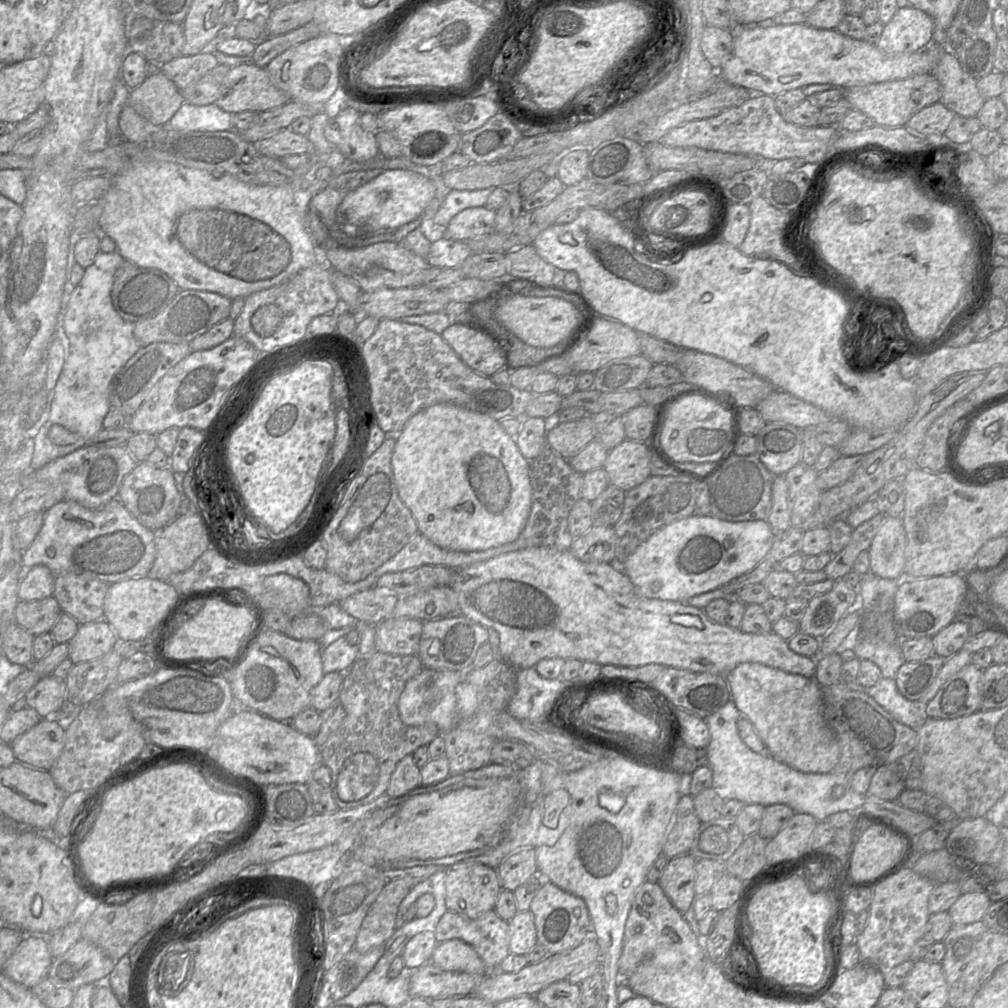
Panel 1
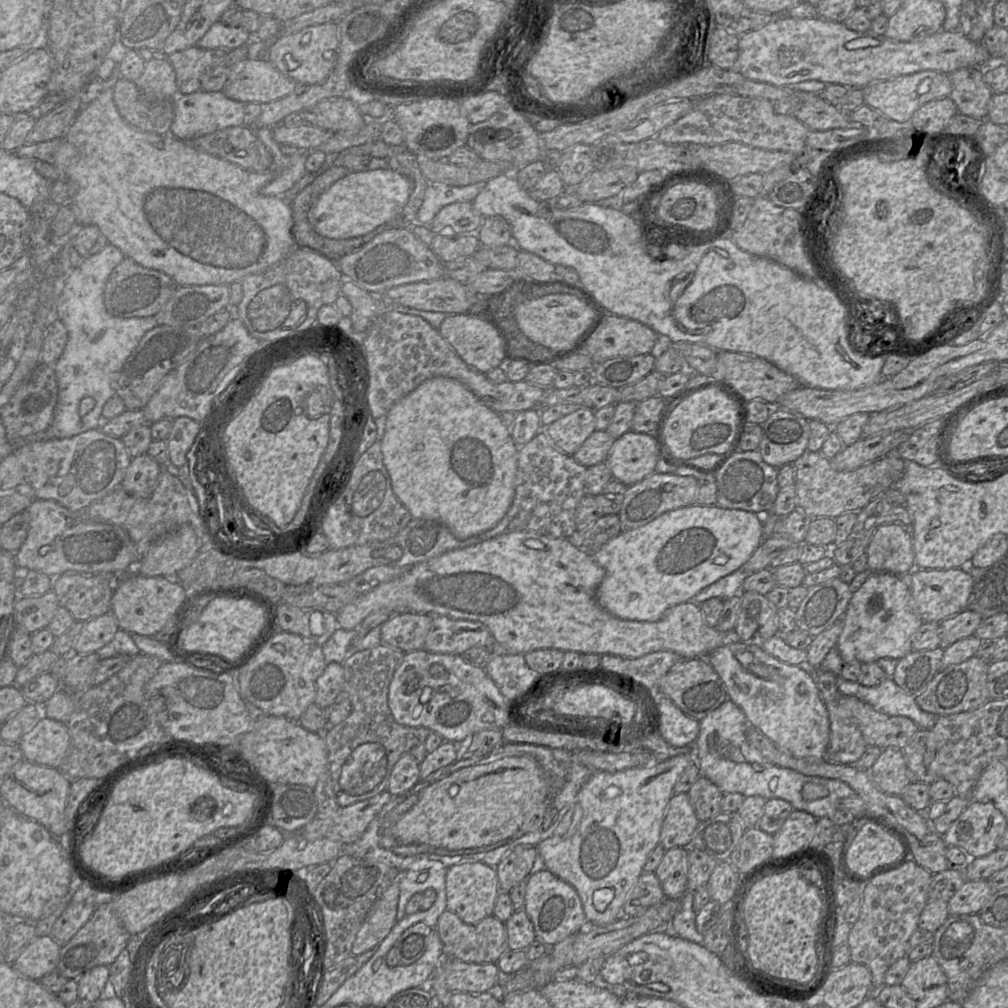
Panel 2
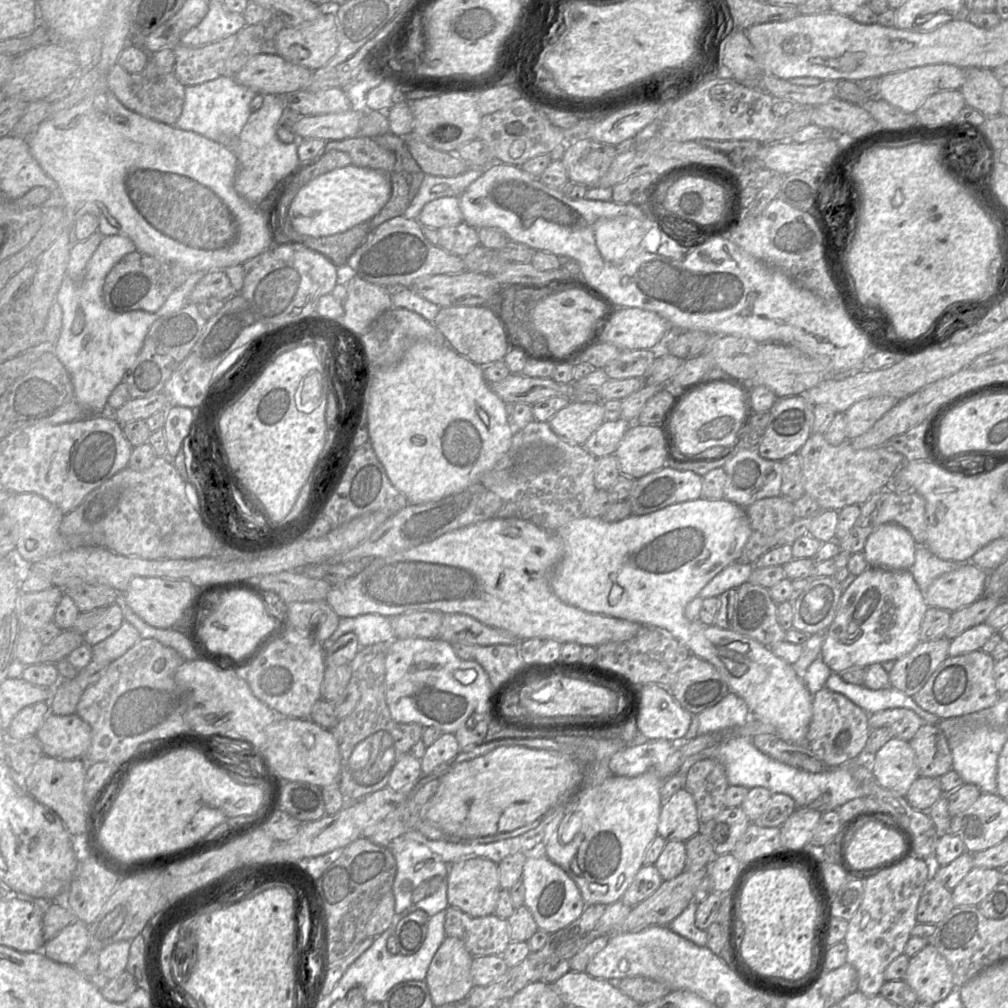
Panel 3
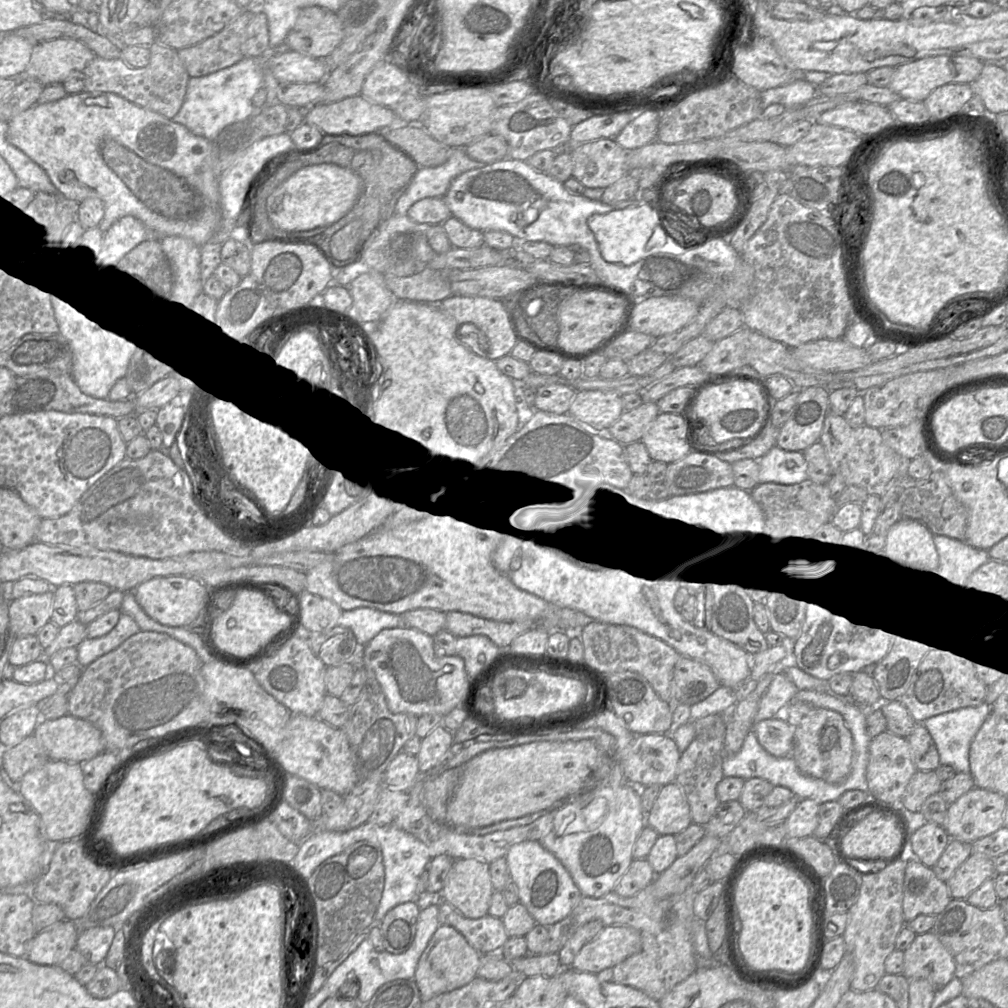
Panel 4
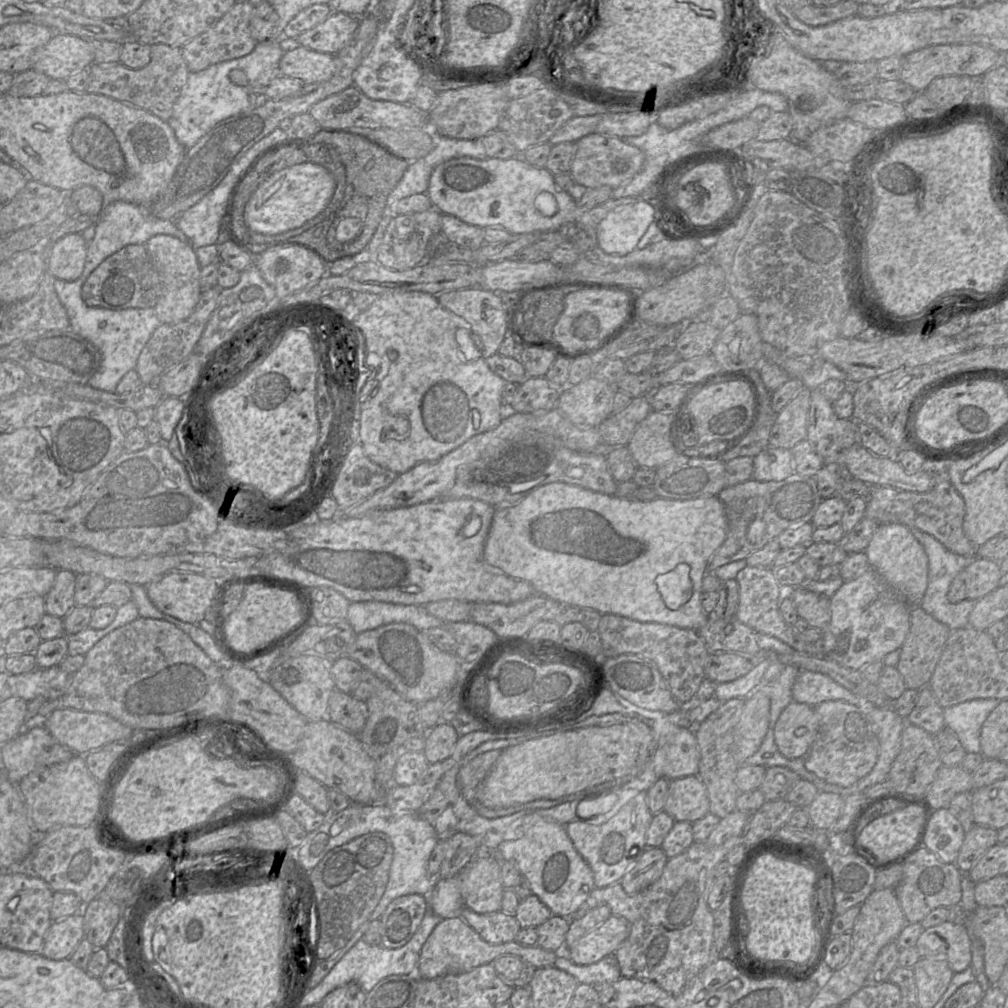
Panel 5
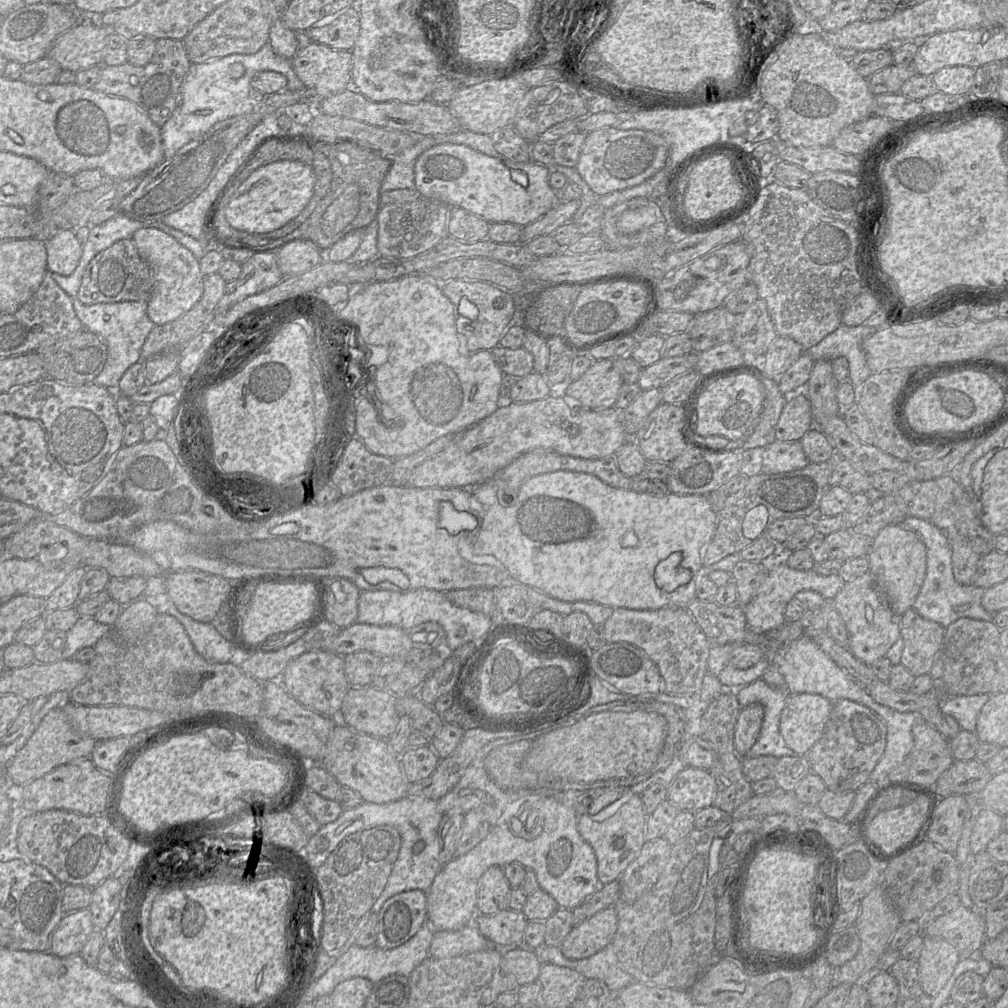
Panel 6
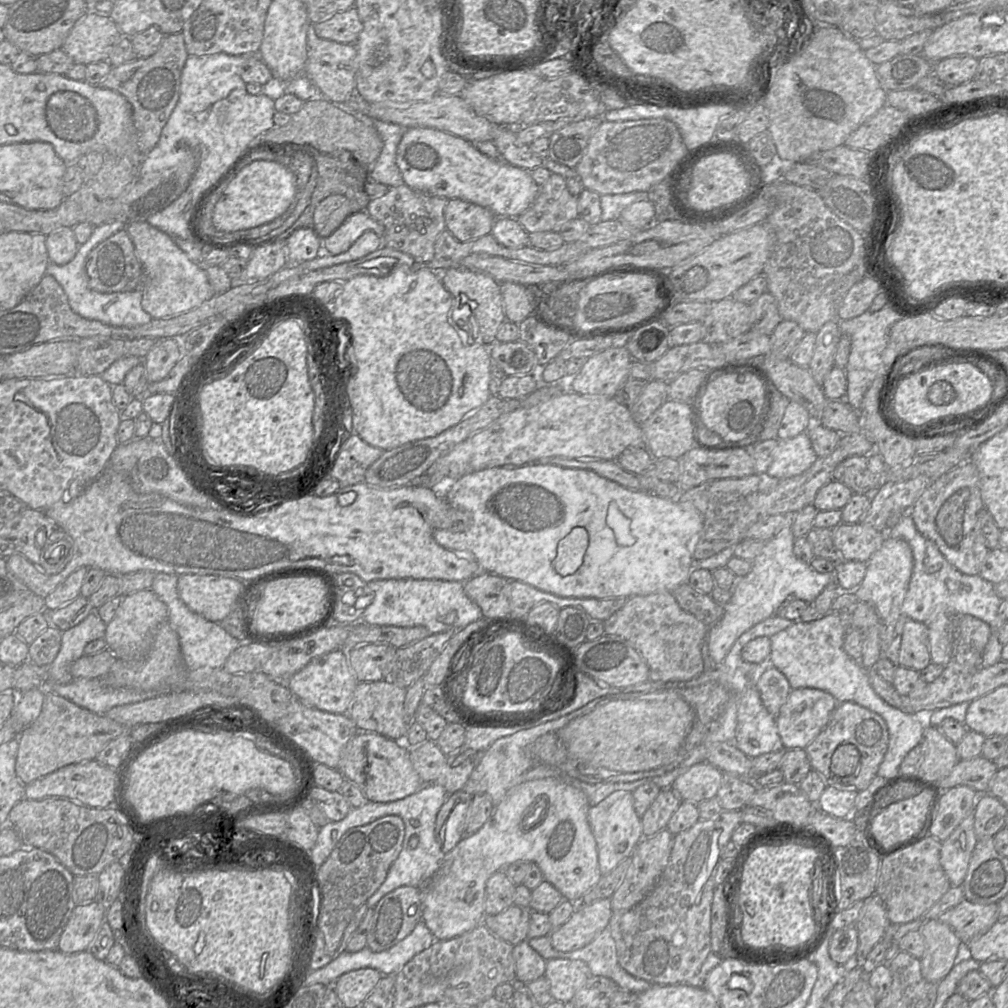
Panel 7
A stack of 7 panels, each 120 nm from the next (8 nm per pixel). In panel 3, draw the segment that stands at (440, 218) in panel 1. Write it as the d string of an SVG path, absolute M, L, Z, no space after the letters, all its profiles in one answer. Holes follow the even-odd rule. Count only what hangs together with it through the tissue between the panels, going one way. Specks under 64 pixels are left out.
M470 168L454 177L425 174L420 188L405 211L404 216L418 219L422 208L428 202L442 197L458 198L483 172L484 168Z

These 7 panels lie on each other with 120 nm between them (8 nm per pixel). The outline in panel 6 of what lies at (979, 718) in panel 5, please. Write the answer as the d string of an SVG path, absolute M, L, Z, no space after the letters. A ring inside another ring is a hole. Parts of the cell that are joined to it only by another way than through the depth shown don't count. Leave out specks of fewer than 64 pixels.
M989 694L947 697L942 702L941 711L952 716L961 730L975 732L978 714L989 697Z

